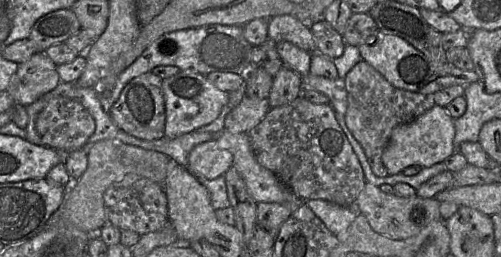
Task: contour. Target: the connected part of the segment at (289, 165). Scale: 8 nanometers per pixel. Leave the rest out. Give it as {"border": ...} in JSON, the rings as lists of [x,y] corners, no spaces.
{"border":[[[297,97],[288,104],[271,108],[248,135],[258,163],[272,171],[300,199],[320,199],[355,208],[367,180],[330,104]]]}

